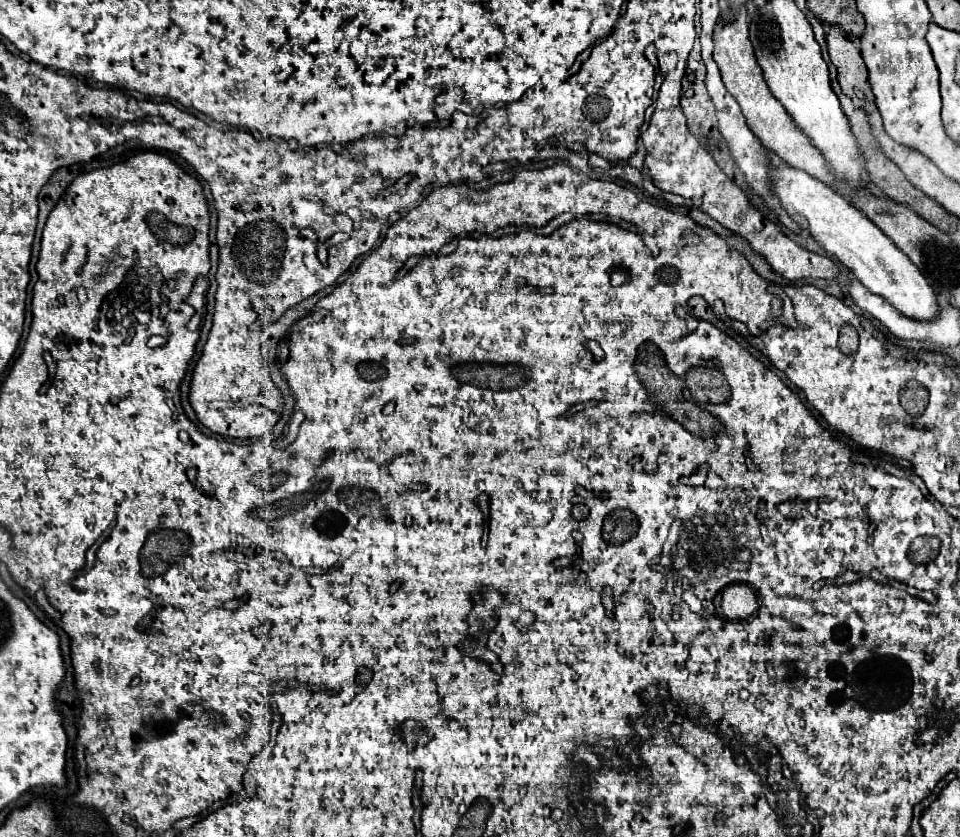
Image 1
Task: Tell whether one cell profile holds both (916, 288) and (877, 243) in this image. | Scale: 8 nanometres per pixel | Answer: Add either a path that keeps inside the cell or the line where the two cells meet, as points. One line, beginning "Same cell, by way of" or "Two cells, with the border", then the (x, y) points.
Same cell, by way of (899, 264)

